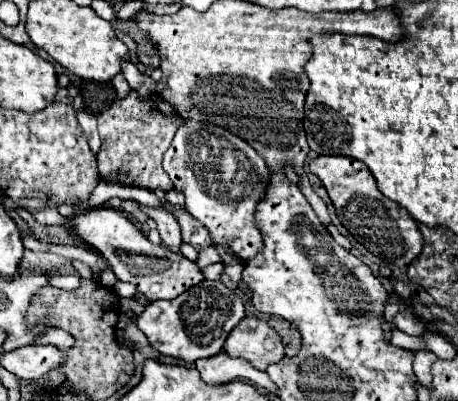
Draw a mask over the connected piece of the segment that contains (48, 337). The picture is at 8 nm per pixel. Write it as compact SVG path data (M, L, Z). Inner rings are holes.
M49 330L45 332L45 336L39 336L37 340L33 340L31 344L51 344L51 346L57 346L59 350L67 352L69 346L73 346L73 340L69 338L69 334L65 334L63 330Z

